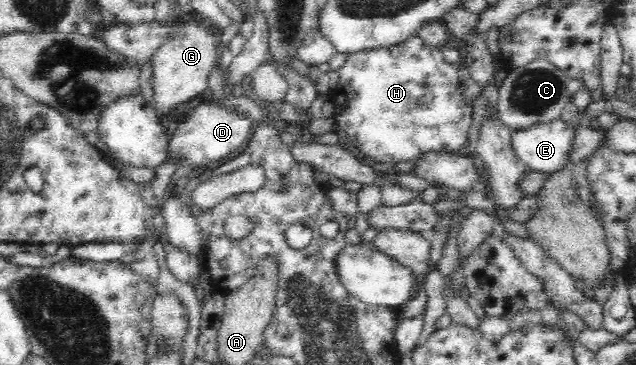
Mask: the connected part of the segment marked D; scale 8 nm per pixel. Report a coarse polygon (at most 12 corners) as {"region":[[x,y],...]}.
{"region":[[217,101],[193,109],[169,160],[204,167],[239,153],[254,123]]}

